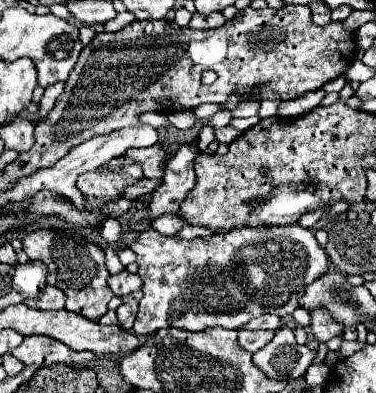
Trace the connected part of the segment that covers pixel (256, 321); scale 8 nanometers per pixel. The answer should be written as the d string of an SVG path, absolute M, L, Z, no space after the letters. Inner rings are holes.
M263 314L263 316L249 320L243 328L245 330L277 330L279 328L279 316L277 314Z

